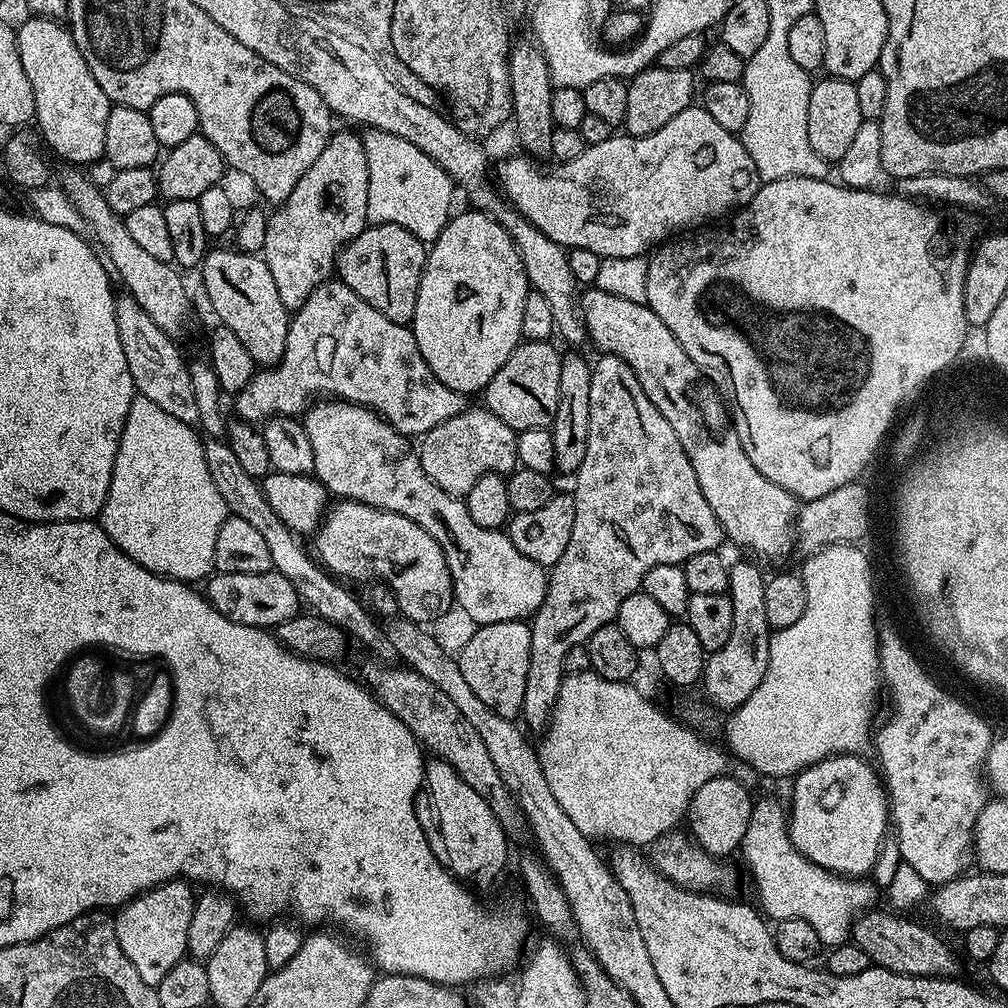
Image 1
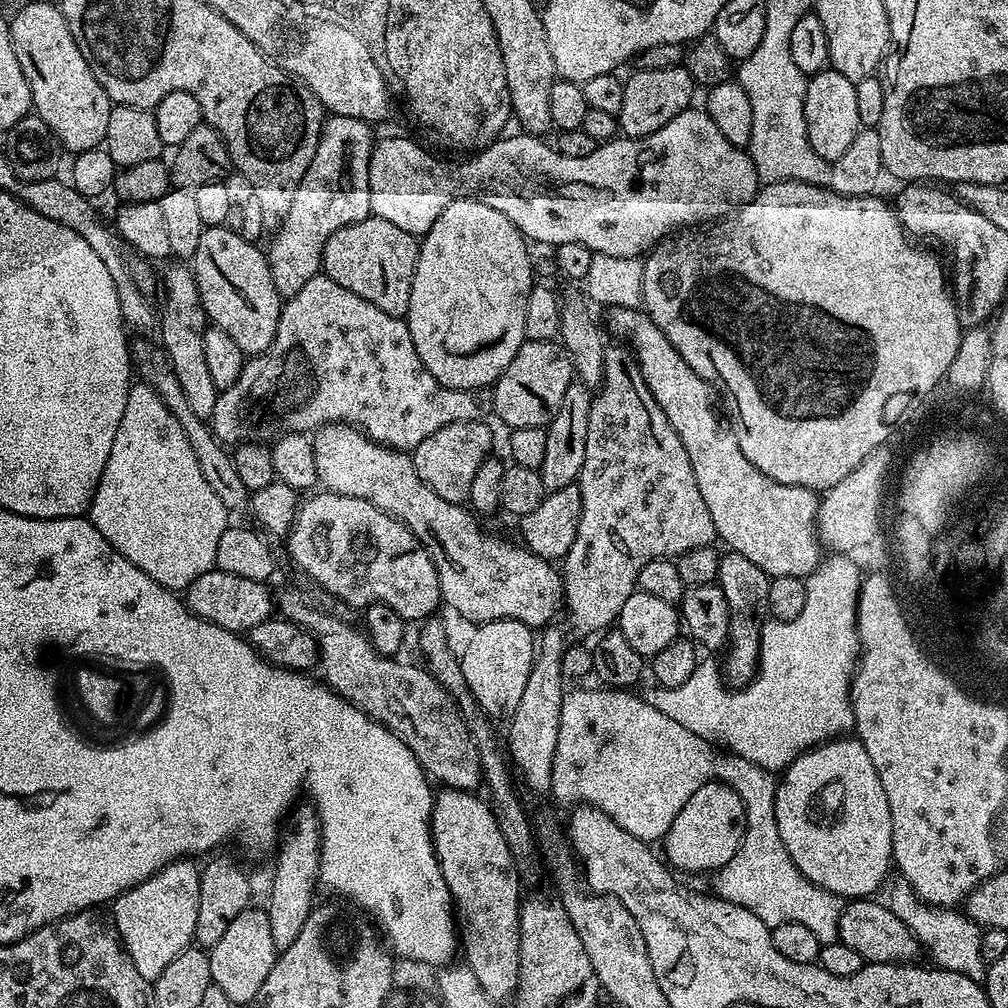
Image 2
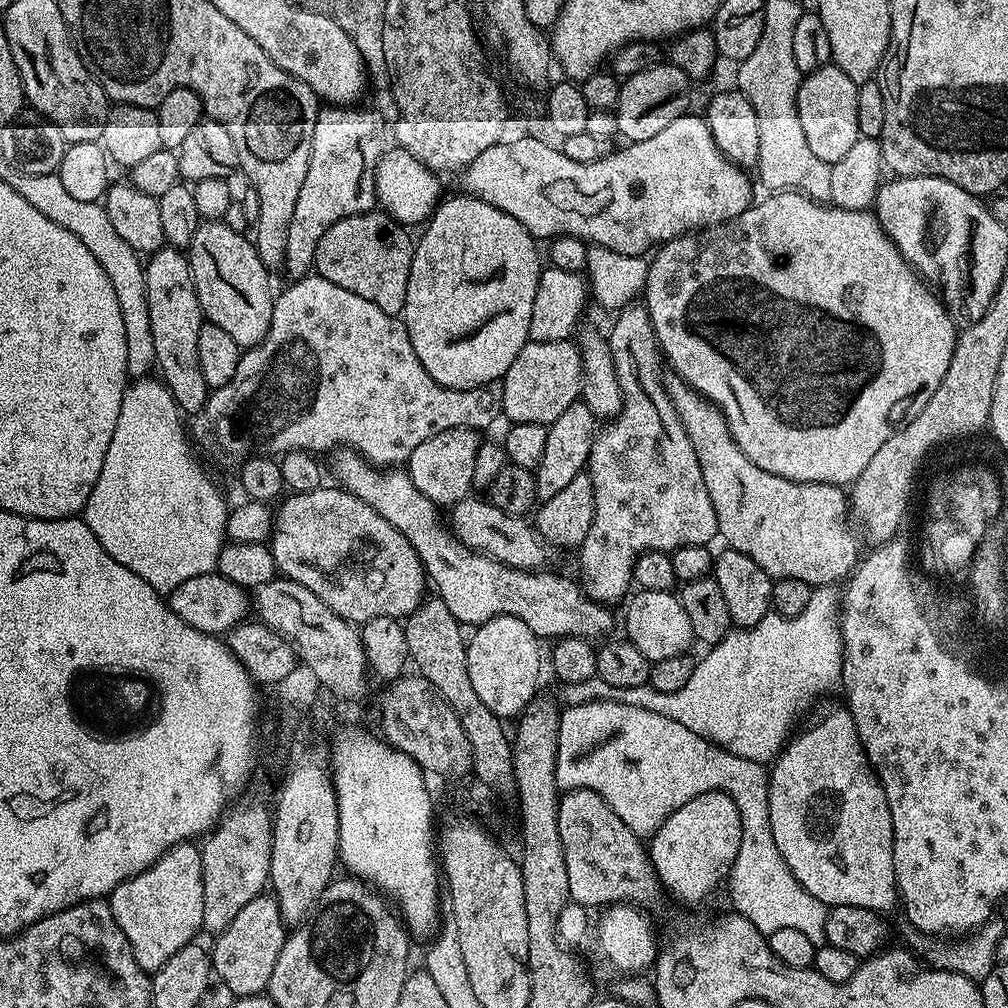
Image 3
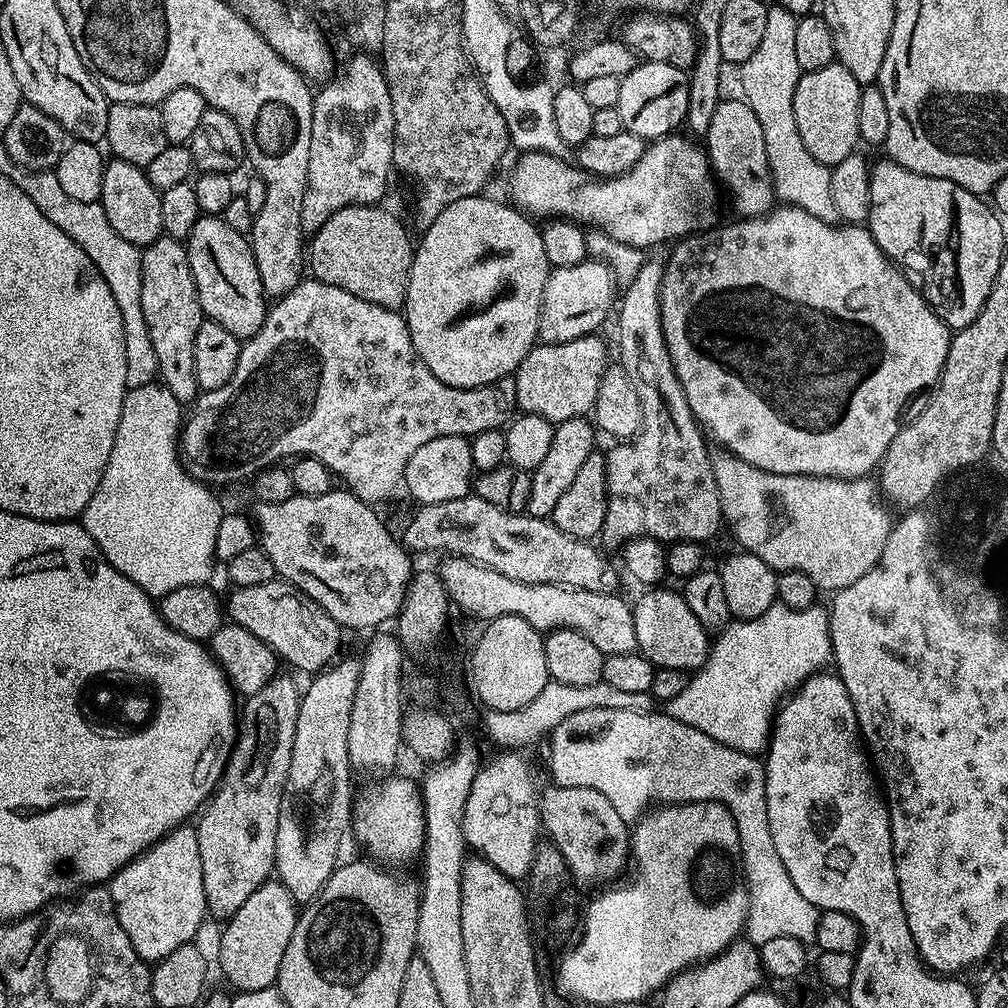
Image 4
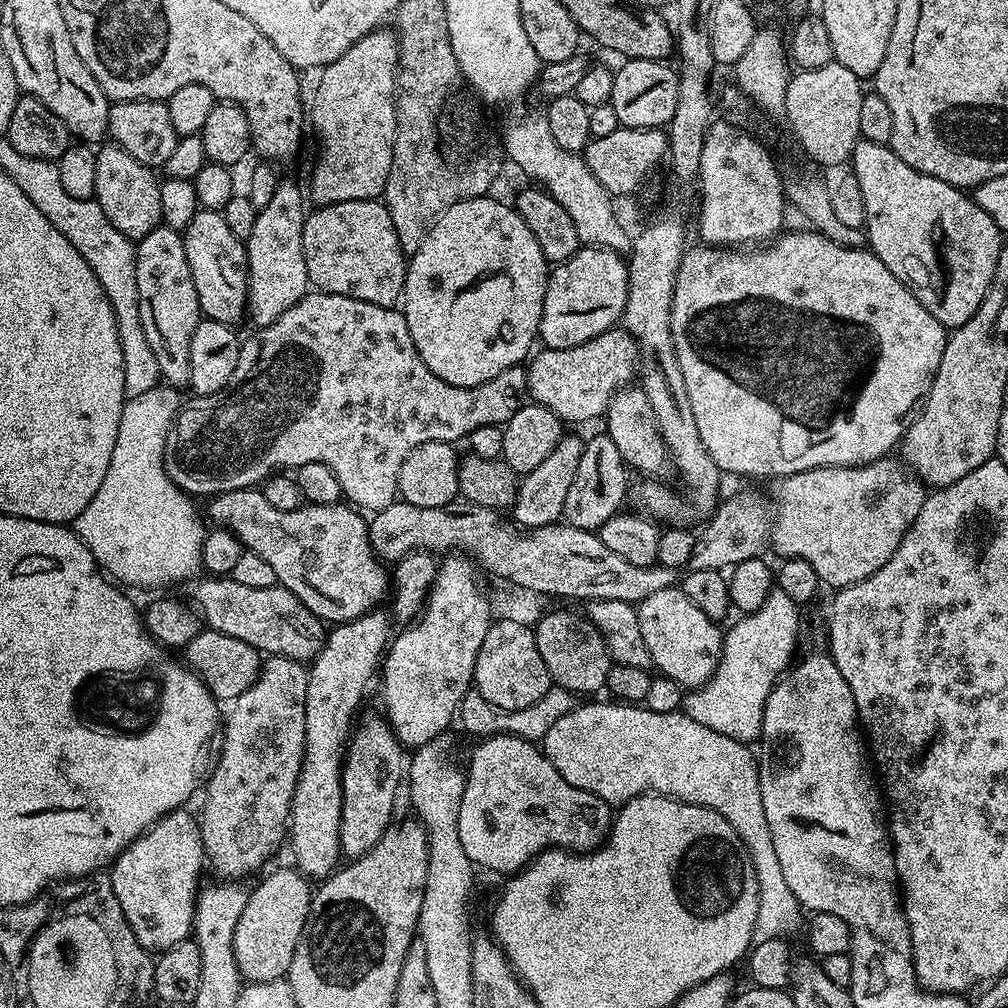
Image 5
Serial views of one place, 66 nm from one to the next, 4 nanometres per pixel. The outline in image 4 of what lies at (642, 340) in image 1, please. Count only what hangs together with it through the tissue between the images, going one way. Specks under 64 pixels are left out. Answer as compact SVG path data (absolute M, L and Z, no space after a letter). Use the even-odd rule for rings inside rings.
M723 450L712 456L714 482L720 495L721 517L732 527L741 549L752 552L766 566L781 572L801 572L814 582L817 589L835 594L841 588L858 582L866 570L870 570L882 556L882 550L892 533L894 516L891 516L877 481L872 478L843 480L837 476L799 476L798 474L774 474L750 466L744 460Z

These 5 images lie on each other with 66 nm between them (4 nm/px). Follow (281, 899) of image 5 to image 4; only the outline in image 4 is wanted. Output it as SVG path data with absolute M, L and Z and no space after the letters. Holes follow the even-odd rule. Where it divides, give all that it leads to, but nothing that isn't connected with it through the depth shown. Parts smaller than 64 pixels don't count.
M270 878L228 917L220 936L220 970L237 993L266 990L275 985L282 954L286 954L290 934L294 934L297 915L298 905L288 887L279 879Z

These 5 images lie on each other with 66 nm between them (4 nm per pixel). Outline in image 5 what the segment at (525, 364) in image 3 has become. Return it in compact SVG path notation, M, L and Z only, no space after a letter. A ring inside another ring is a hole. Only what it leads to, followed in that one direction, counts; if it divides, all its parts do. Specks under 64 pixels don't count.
M617 326L607 332L582 342L582 346L573 348L544 348L531 357L532 365L527 365L528 396L535 403L546 406L558 414L558 418L569 425L580 424L583 420L592 420L595 416L603 417L608 411L608 403L622 388L633 383L638 372L638 349L632 335L623 326Z

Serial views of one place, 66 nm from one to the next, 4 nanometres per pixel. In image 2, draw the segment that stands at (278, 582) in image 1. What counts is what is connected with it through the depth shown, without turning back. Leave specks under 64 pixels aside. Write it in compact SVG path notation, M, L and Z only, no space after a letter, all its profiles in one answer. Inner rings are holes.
M221 568L194 578L186 589L186 603L189 610L203 620L214 622L231 632L247 633L249 628L258 626L258 622L266 622L274 612L274 596L268 593L267 583L238 578L238 574L226 574Z

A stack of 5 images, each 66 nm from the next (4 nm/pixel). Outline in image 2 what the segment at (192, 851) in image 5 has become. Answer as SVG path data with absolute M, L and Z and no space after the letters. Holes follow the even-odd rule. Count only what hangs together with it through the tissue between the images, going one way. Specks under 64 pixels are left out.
M191 859L175 860L158 874L146 878L138 886L126 890L111 901L110 919L128 952L134 970L142 978L154 981L182 950L193 947L198 926L198 894L200 868Z

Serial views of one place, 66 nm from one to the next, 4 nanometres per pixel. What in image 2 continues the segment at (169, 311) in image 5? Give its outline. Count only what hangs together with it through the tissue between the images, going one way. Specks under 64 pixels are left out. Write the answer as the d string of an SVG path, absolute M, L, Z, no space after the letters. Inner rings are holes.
M172 262L167 265L164 276L162 272L162 296L164 301L158 304L158 328L160 324L160 344L166 363L171 372L177 376L182 392L190 404L190 409L198 418L211 421L214 414L214 402L218 390L206 367L204 357L204 336L210 326L208 315L200 304L200 295L196 285L196 276L191 267L184 262ZM172 264L172 265L171 265Z

